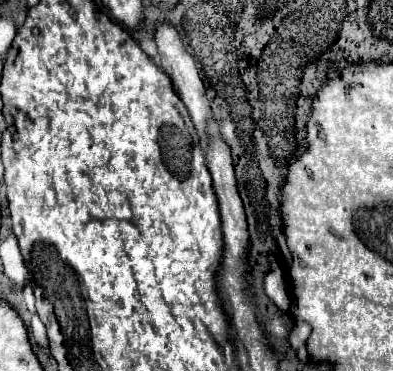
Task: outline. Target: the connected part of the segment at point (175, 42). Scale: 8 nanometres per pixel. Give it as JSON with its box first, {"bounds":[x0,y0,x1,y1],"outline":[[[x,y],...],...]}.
{"bounds":[155,23,209,147],"outline":[[[159,23],[155,27],[155,45],[157,45],[157,53],[161,57],[161,67],[163,71],[169,75],[173,87],[175,87],[175,93],[181,97],[181,101],[185,103],[185,107],[189,109],[189,115],[195,123],[195,129],[199,131],[201,135],[201,145],[205,147],[205,141],[207,141],[207,121],[209,121],[209,111],[207,111],[207,105],[203,101],[203,81],[197,73],[197,67],[195,67],[195,61],[193,57],[187,53],[187,49],[183,47],[183,41],[181,41],[181,35],[179,31],[171,25],[171,23]]]}

